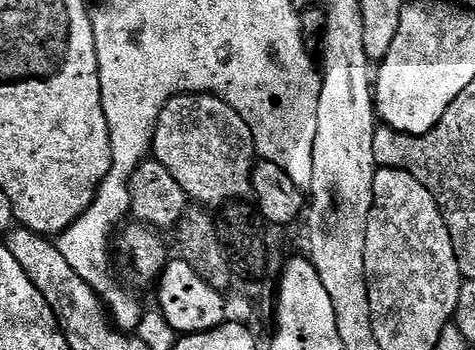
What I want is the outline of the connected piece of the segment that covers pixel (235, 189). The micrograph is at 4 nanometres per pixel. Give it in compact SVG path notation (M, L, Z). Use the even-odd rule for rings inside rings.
M179 94L165 106L161 107L161 115L157 121L157 127L153 130L151 154L152 157L156 158L159 164L163 164L163 168L167 168L171 172L171 176L175 176L175 180L179 180L179 188L183 188L183 192L189 199L206 208L220 208L227 202L245 200L252 195L253 167L255 165L255 159L258 157L258 152L257 149L253 147L251 128L243 120L243 116L239 116L239 112L235 112L235 108L228 106L228 104L226 104L222 98L217 97L216 94Z

